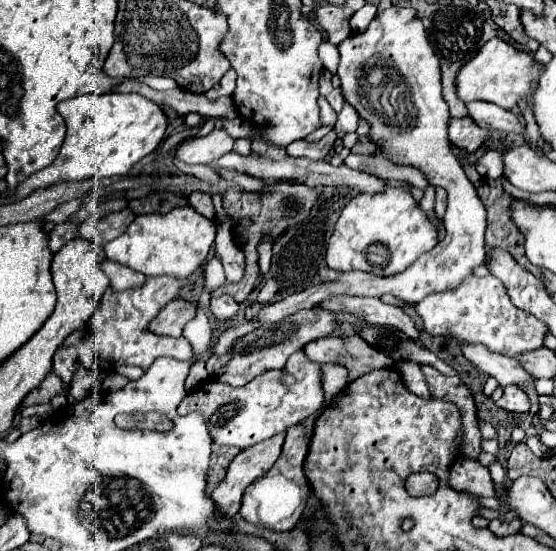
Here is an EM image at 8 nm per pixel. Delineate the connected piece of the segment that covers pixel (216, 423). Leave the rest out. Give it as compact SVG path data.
M299 350L287 360L285 368L265 370L263 374L255 376L249 384L239 388L209 378L203 384L199 384L193 392L189 392L177 410L179 414L189 414L193 410L201 412L217 444L247 448L285 432L297 422L303 422L321 408L323 400L325 394L321 380L321 364L303 360L303 350Z

